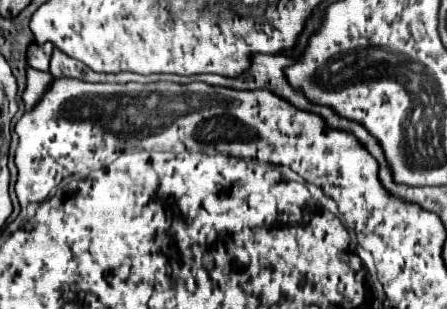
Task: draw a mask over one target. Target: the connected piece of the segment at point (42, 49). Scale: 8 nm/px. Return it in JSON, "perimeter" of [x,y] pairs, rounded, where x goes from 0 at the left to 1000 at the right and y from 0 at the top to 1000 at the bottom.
{"perimeter":[[[72,139],[63,152],[63,210],[72,223],[85,223],[85,230],[107,230],[112,184],[116,184],[116,159],[121,159],[116,139],[98,139],[98,146]]]}

